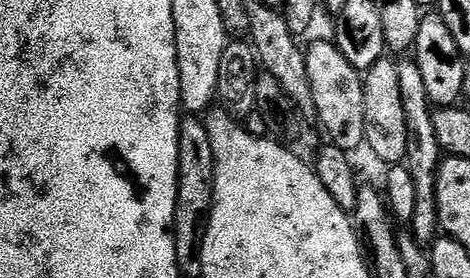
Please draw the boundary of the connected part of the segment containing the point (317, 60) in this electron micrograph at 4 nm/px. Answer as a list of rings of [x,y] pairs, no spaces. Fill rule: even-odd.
[[[337,42],[314,43],[305,48],[305,55],[321,130],[330,134],[329,142],[333,146],[354,153],[366,139],[366,84],[363,76],[346,60]]]

